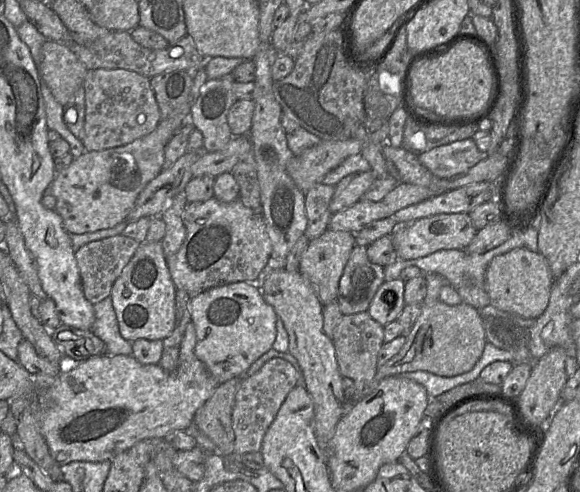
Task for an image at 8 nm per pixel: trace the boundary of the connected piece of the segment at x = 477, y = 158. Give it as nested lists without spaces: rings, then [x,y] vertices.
[[[473,138],[433,148],[418,156],[419,162],[437,178],[450,178],[468,171],[485,158]]]

